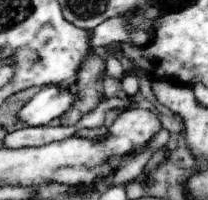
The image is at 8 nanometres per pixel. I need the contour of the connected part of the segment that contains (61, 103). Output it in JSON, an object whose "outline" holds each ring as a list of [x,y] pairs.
{"outline":[[[46,85],[20,109],[18,117],[28,125],[48,125],[52,119],[62,117],[74,103],[76,93],[72,89]]]}

